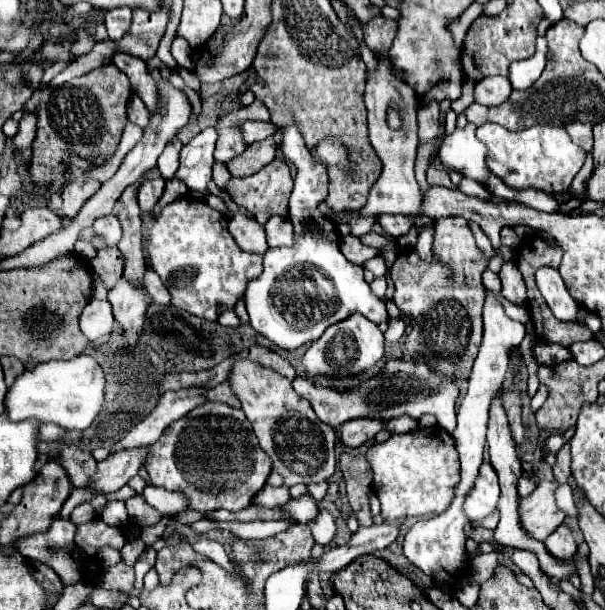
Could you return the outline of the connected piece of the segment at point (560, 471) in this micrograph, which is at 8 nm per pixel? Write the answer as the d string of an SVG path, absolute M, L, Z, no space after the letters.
M562 448L556 454L556 464L552 470L554 470L556 482L568 482L568 478L570 478L570 448Z

